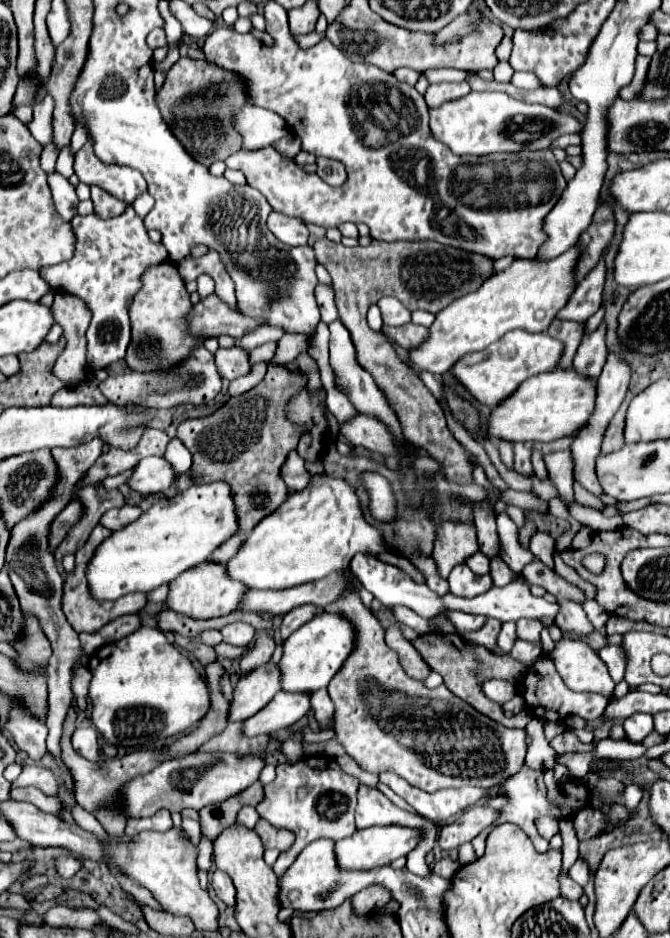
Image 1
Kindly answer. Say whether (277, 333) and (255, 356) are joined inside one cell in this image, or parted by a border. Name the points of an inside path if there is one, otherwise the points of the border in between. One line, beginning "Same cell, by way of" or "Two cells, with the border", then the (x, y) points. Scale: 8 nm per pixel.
Two cells, with the border (249, 351), (254, 350), (254, 348), (258, 348), (258, 346), (262, 346), (262, 344), (266, 344), (266, 342), (277, 342)

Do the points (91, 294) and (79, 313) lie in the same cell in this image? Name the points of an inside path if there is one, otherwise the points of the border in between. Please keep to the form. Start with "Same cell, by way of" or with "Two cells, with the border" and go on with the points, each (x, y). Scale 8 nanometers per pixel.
Two cells, with the border (55, 291), (63, 290), (70, 292), (70, 294), (75, 294), (91, 310), (90, 327), (87, 327), (86, 332), (88, 370)

